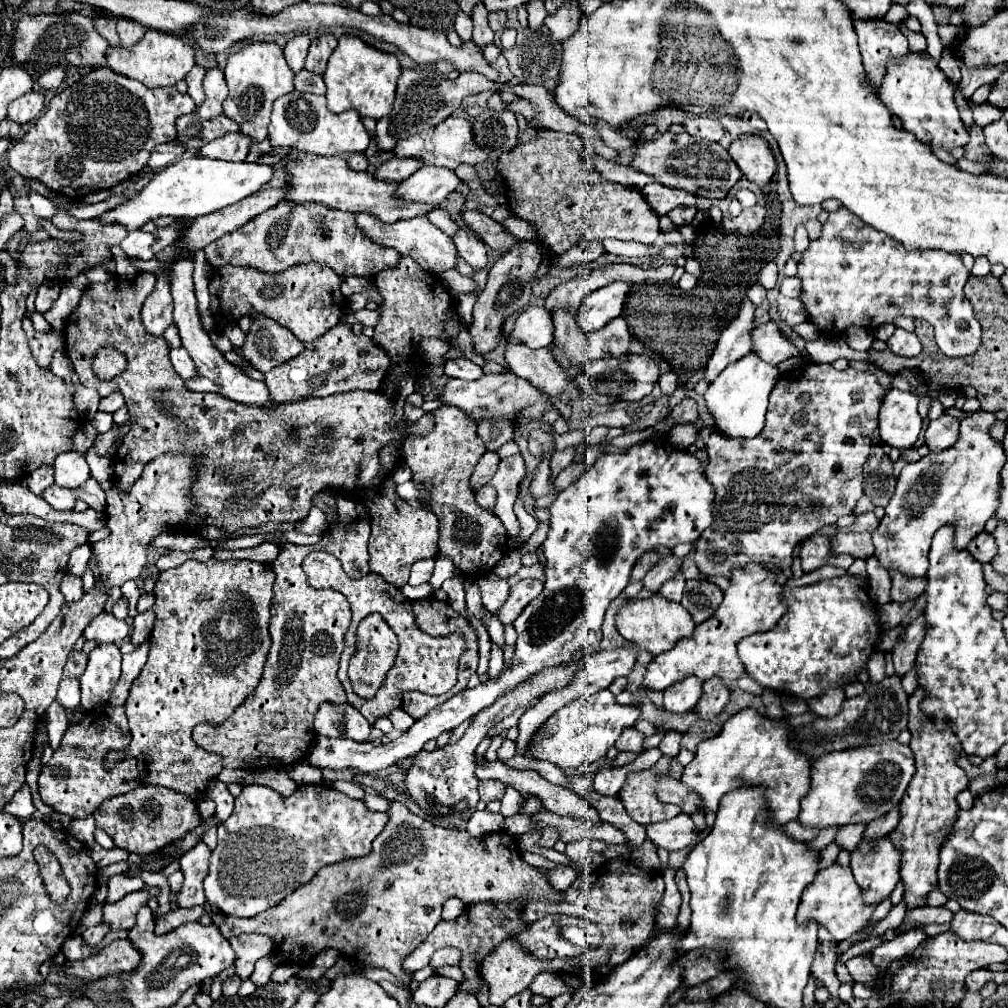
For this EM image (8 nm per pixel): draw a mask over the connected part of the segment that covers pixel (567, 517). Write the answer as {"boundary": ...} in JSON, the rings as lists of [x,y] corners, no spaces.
{"boundary":[[[666,434],[638,442],[632,448],[626,448],[620,452],[614,452],[612,448],[604,450],[598,456],[598,460],[578,480],[574,480],[568,488],[558,492],[554,502],[548,506],[550,532],[548,532],[546,542],[542,544],[542,552],[546,556],[546,582],[544,582],[542,594],[534,598],[522,610],[522,614],[514,620],[518,640],[516,640],[516,652],[510,664],[496,678],[490,678],[478,684],[476,688],[468,688],[452,696],[444,704],[436,706],[434,710],[430,710],[428,716],[416,720],[416,724],[408,732],[404,732],[400,738],[396,738],[390,744],[374,746],[372,742],[354,742],[346,738],[316,736],[312,748],[308,750],[308,762],[316,768],[330,770],[354,768],[358,772],[376,772],[376,770],[388,768],[408,756],[414,756],[416,752],[422,750],[422,746],[428,740],[438,738],[442,732],[460,726],[464,720],[476,716],[486,706],[492,706],[492,702],[496,702],[500,696],[520,688],[538,672],[560,666],[560,664],[568,664],[580,650],[586,650],[586,648],[596,650],[602,640],[600,624],[602,624],[604,612],[608,604],[614,598],[618,598],[622,590],[626,588],[626,584],[630,582],[632,568],[636,560],[640,558],[640,554],[656,552],[658,546],[672,550],[676,544],[696,542],[700,534],[712,524],[714,494],[716,494],[714,486],[710,484],[704,472],[704,460],[686,450],[676,450],[668,442]]]}

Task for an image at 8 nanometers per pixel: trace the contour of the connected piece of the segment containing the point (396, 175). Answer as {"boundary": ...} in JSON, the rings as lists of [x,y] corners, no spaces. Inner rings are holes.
{"boundary":[[[390,158],[374,174],[376,178],[400,182],[400,180],[406,180],[418,168],[422,168],[422,162],[418,158]]]}

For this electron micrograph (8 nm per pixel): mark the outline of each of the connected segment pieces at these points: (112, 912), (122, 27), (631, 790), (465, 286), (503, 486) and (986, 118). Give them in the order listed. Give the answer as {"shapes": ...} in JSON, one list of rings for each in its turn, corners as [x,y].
{"shapes":[[[[136,890],[126,894],[122,900],[114,902],[114,904],[106,904],[104,906],[104,922],[112,922],[112,930],[120,930],[120,928],[130,928],[136,924],[136,914],[142,906],[146,906],[150,900],[148,890]]],[[[118,18],[118,34],[120,34],[120,44],[122,46],[132,46],[144,36],[146,28],[130,18]]],[[[662,756],[650,770],[628,774],[624,788],[620,790],[620,800],[626,812],[636,822],[652,824],[652,822],[674,818],[678,812],[682,812],[674,804],[660,802],[654,792],[654,786],[658,784],[658,780],[670,776],[670,764],[672,764],[672,758]]],[[[448,270],[448,272],[444,272],[444,274],[440,276],[440,280],[448,284],[448,290],[450,290],[452,296],[458,296],[458,294],[462,294],[462,292],[476,292],[472,278],[460,276],[458,270]]],[[[520,454],[510,456],[510,458],[501,459],[498,464],[496,474],[490,478],[490,486],[496,488],[498,492],[498,500],[494,510],[498,514],[504,514],[504,528],[508,530],[508,538],[510,542],[516,538],[520,526],[518,526],[518,518],[512,510],[514,502],[516,502],[516,492],[518,492],[518,484],[524,478],[524,460]]],[[[968,98],[968,106],[974,114],[974,122],[978,126],[986,126],[988,122],[994,122],[996,118],[1000,118],[1000,110],[988,102],[982,102],[982,104],[974,104],[970,98]]]]}

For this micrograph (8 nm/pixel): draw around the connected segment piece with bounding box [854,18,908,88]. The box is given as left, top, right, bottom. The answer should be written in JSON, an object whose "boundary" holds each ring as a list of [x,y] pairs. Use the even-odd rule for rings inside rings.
{"boundary":[[[856,20],[858,46],[862,52],[862,64],[866,70],[866,80],[870,88],[876,88],[876,78],[884,74],[884,62],[890,56],[906,54],[908,40],[904,34],[886,20]]]}

